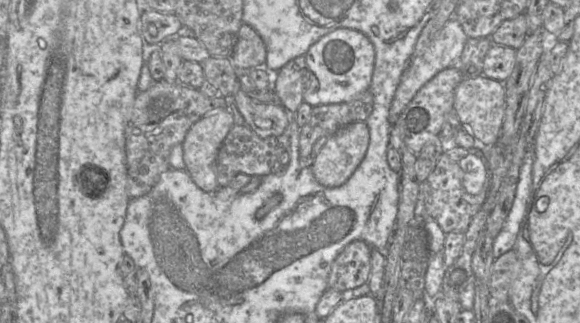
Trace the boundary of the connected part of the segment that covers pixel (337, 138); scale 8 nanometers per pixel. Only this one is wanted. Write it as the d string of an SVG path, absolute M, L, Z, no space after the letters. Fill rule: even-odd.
M364 121L340 128L315 158L311 166L316 180L325 187L343 185L365 157L369 146L369 129Z

